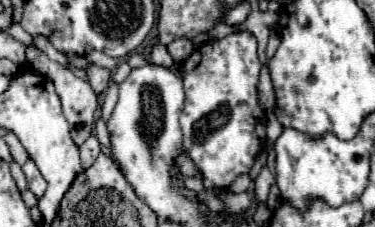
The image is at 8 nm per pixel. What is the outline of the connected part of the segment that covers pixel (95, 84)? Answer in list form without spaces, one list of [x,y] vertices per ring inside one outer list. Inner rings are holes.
[[[88,67],[88,75],[90,75],[90,79],[88,79],[90,87],[94,89],[96,95],[100,95],[112,79],[112,73],[108,69],[102,69],[102,67]]]

